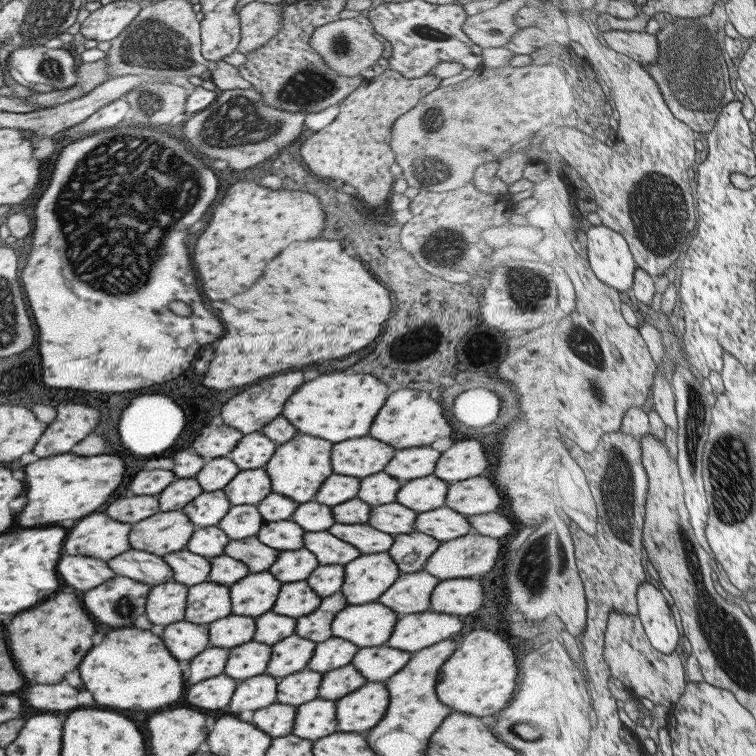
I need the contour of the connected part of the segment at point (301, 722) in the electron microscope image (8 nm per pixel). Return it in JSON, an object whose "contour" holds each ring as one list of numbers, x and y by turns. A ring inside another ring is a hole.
{"contour":[[315,698,313,702,305,702,296,706,291,735,295,734,295,736,305,738,305,740,317,740,317,738,323,738,327,734,333,734,335,730,337,730,337,722,335,722,335,704,333,702]]}

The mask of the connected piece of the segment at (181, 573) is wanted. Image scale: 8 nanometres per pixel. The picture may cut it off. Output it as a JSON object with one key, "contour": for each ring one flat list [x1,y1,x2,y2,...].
{"contour":[[179,550,177,554,165,554,163,560,173,570,173,580,185,586,193,586,205,582,209,574,209,561,198,554,191,554,188,550]]}

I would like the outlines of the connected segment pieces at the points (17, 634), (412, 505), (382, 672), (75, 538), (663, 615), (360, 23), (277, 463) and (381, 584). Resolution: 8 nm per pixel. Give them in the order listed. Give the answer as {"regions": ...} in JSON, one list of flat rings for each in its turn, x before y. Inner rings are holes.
{"regions":[[[57,594,47,602,17,614,5,626,5,640,19,672,35,684,57,684,63,676,75,670,81,658,91,648,91,636,95,632,93,622,81,608,81,602,73,594]],[[427,476,427,478,411,480,405,486,401,486,395,502,415,512,427,512,441,508,445,504,445,492,447,492,447,484,443,480,435,476]],[[387,646,363,648,353,656,353,666,361,672,361,676,369,682,383,682,401,670,409,660,409,654,401,650,393,650]],[[89,514,81,518,65,538,65,554,91,556,111,560,113,556,129,550,129,526,113,522,105,514]],[[654,582,644,583,640,586,637,598,638,615,653,646,663,654,675,653,675,648,679,646,681,640,681,632,663,592,655,588]],[[367,17,337,19,318,26,308,38,308,45,317,51,328,68,342,76,357,76,361,70,376,64,383,52,383,45,373,37,373,27]],[[297,434,291,442,285,442,277,446,273,452,273,458,265,464,265,472,271,482,271,490,277,494,283,494,295,502,307,502,317,492,321,482,331,474,329,466,329,452,331,444,321,438,311,438,305,434]],[[367,554,345,564,341,594,347,604,375,602,397,578,397,568,388,554]]]}

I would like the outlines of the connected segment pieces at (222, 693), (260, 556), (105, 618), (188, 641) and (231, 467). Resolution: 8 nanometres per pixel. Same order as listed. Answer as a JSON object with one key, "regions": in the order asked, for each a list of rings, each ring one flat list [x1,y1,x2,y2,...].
{"regions":[[[223,674,207,678,205,682,197,682,187,688,185,702,205,710,221,710,229,704,236,683,232,678,225,678]],[[250,536,228,542,223,549,223,555,243,562,249,572,263,572,275,562,277,550,263,546,257,538]],[[115,576,83,594,87,612,107,626,131,626,143,614,149,586]],[[175,622,165,626,161,638,165,648,177,660,191,660,195,654,199,654,207,646,205,626,197,626,191,622]],[[227,457,211,458,201,467,195,480,203,492,213,492,222,490,239,471,236,464]]]}

